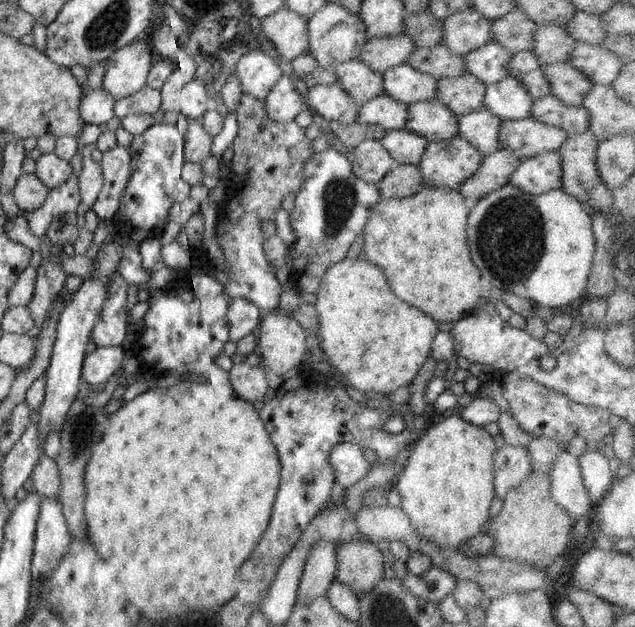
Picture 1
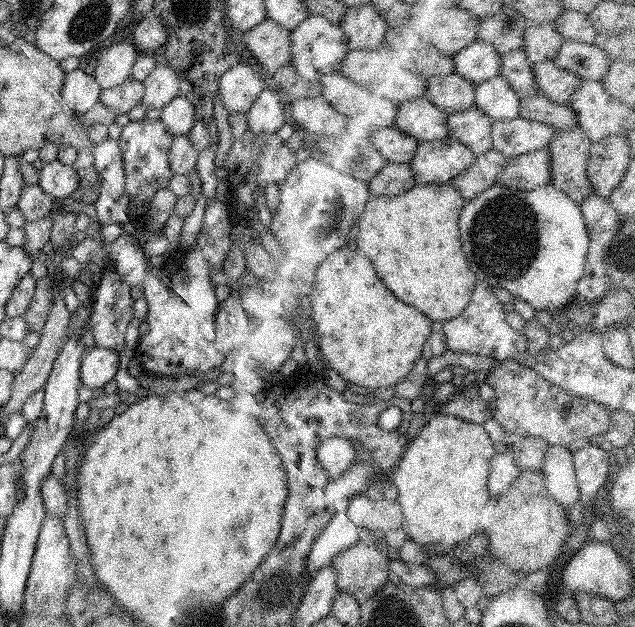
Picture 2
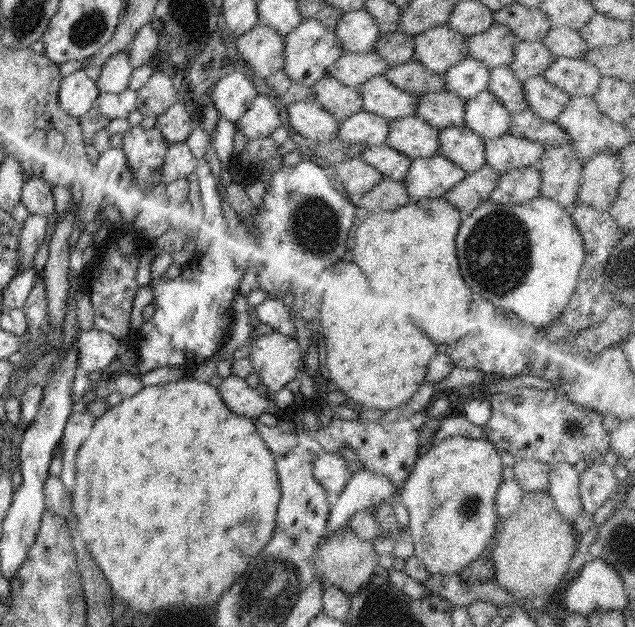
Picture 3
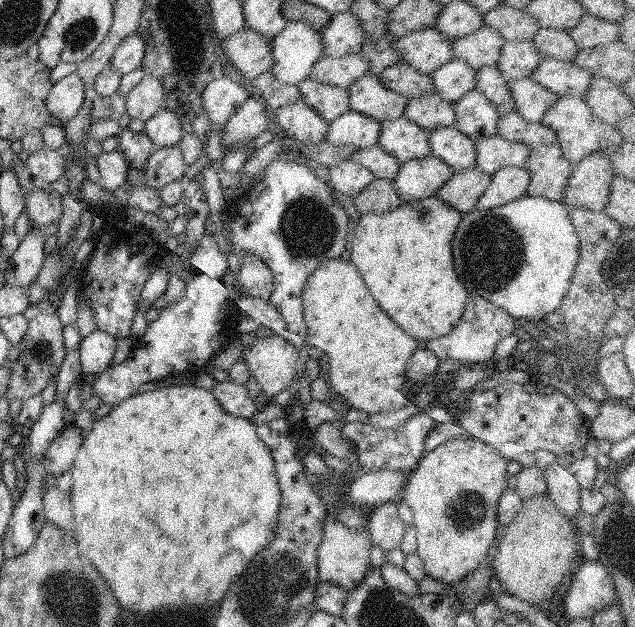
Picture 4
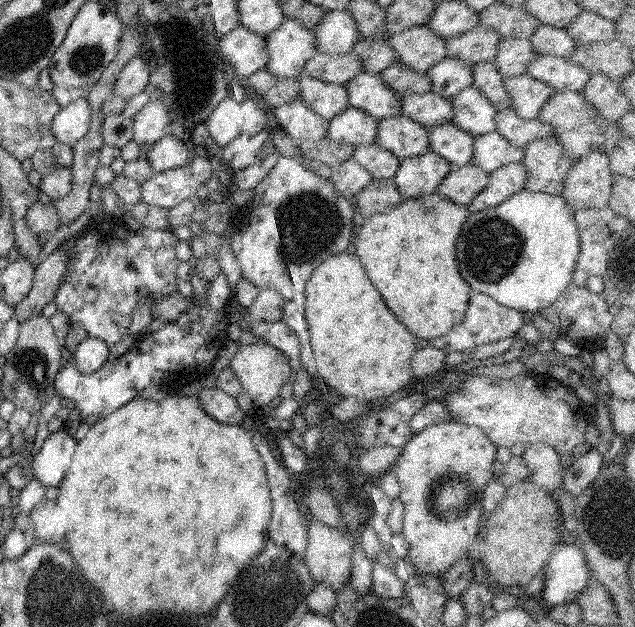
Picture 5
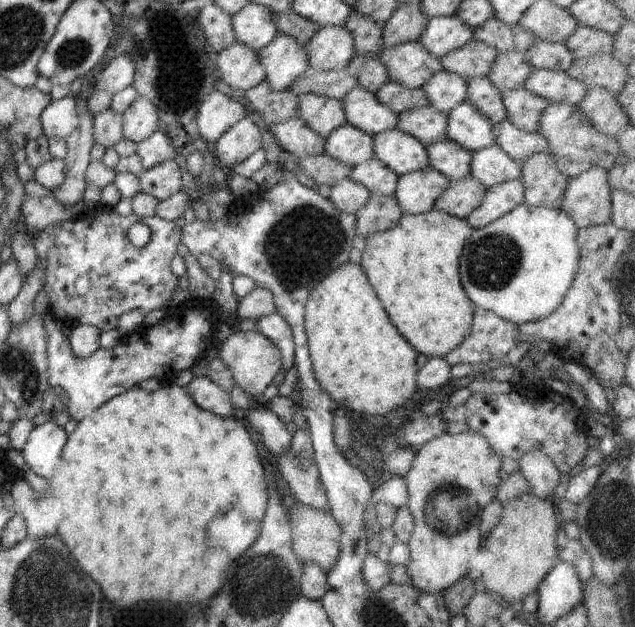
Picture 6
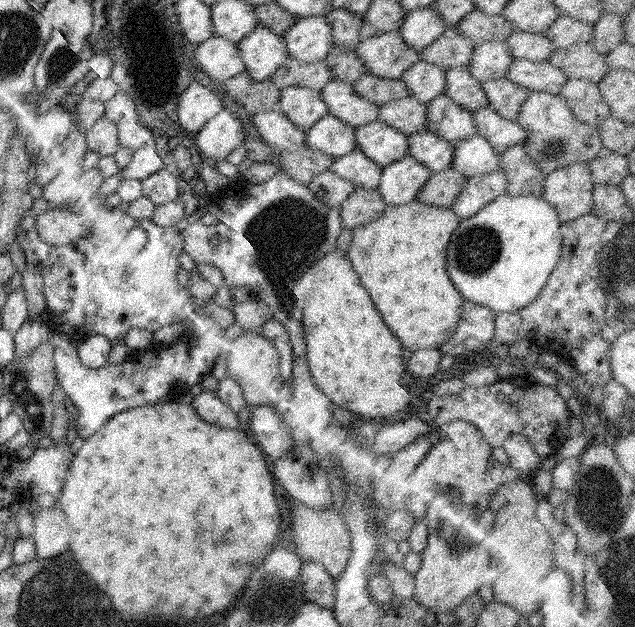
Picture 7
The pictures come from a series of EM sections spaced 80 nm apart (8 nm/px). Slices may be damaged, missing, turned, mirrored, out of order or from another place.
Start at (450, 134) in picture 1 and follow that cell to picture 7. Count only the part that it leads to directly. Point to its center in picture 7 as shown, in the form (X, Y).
(384, 144)

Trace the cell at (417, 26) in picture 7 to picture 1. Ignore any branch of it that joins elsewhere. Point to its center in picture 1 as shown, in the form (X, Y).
(491, 0)

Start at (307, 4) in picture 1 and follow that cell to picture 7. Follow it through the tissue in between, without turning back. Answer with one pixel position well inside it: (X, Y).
(233, 19)

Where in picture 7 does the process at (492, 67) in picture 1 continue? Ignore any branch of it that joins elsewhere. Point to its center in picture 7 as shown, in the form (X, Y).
(427, 82)

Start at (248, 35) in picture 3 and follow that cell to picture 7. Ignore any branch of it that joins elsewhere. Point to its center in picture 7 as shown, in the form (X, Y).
(221, 59)

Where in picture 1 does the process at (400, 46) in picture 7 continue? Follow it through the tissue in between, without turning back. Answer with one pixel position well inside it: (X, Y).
(466, 31)

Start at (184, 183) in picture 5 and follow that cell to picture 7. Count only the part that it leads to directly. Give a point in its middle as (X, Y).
(162, 188)

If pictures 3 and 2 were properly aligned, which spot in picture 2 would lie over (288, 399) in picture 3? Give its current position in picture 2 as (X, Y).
(278, 380)

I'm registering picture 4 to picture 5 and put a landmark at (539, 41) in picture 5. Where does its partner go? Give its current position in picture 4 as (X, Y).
(534, 47)

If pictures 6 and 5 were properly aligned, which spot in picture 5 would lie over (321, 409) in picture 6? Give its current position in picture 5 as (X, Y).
(325, 420)

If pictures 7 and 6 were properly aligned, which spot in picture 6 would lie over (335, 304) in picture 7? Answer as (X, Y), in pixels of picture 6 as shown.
(347, 317)

